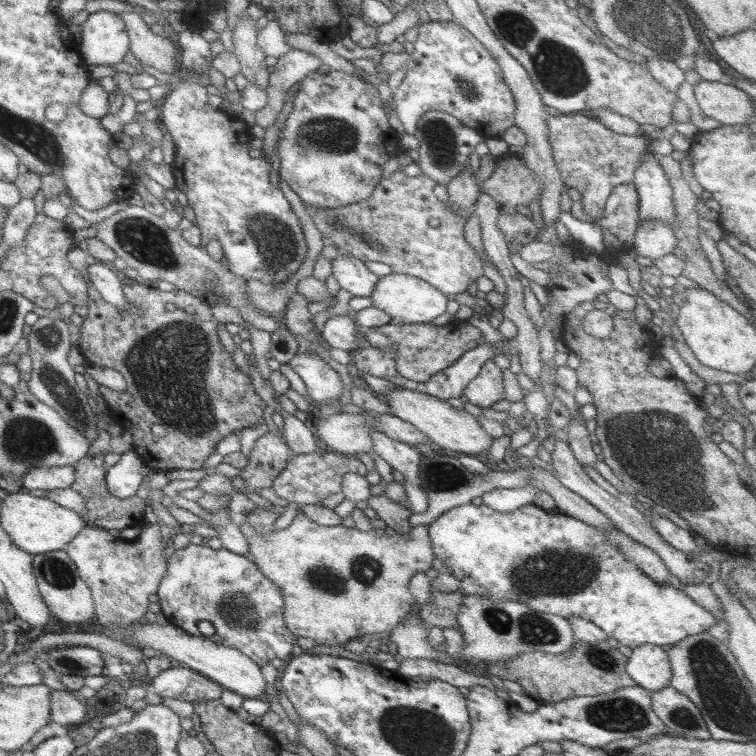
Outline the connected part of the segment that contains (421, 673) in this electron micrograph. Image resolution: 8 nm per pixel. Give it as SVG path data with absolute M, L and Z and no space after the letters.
M406 658L400 663L398 674L402 677L415 680L442 680L456 686L456 688L472 688L476 685L482 685L493 690L493 684L488 677L482 675L476 676L476 674L470 674L470 672L464 672L458 669L456 666L438 663L429 659L416 658L412 660Z

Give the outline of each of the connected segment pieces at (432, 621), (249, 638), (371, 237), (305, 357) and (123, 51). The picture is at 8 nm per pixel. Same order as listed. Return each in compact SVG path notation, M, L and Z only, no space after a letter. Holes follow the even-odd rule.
M433 590L430 603L424 605L419 610L420 619L424 621L426 629L430 630L433 626L444 628L454 628L462 634L458 626L458 611L463 601L463 596L459 593L442 593Z
M206 543L200 546L190 544L182 550L176 550L167 558L167 572L155 594L160 599L156 608L161 610L170 624L195 637L209 638L211 642L241 651L260 667L270 664L275 658L287 661L298 652L298 637L286 628L284 622L284 600L280 590L261 574L248 557L225 549L212 550ZM202 620L208 620L213 624L212 636L203 636L198 631L198 622Z
M397 171L389 178L383 178L366 200L338 208L314 208L308 204L304 204L304 207L322 236L328 236L337 248L348 252L349 256L362 262L388 264L392 272L421 278L442 294L462 294L471 290L474 280L484 275L484 262L466 241L466 218L450 211L444 202L434 196L436 186L434 180L424 174L409 178Z
M303 352L294 354L287 362L288 366L302 378L307 398L314 402L330 402L342 396L342 378L322 358Z
M108 11L90 13L82 23L81 60L87 65L112 67L122 63L129 52L129 37L119 14Z

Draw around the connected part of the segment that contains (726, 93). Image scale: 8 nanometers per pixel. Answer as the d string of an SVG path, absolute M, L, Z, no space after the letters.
M700 80L693 90L700 111L721 125L747 125L755 116L753 99L726 80Z

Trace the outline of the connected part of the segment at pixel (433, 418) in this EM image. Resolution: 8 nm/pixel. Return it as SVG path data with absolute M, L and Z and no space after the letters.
M395 386L391 391L383 394L386 397L386 404L400 420L405 420L421 430L432 444L440 448L454 450L461 455L483 457L492 446L493 438L484 431L475 416L467 411L452 407L448 402L434 398L429 394L408 390L402 386Z

